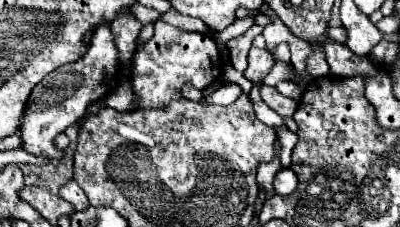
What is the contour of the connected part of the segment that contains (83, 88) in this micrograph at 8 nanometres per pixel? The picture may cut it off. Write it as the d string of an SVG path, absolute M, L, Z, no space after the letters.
M102 23L94 31L88 53L82 59L78 59L76 63L58 67L40 85L34 87L26 113L22 117L22 125L20 125L24 149L32 155L64 157L64 151L60 147L56 147L56 143L54 143L56 135L64 133L66 127L70 127L74 121L78 121L86 113L88 105L104 99L104 95L116 87L118 65L120 65L120 51L114 43L114 35L110 31L110 25Z

